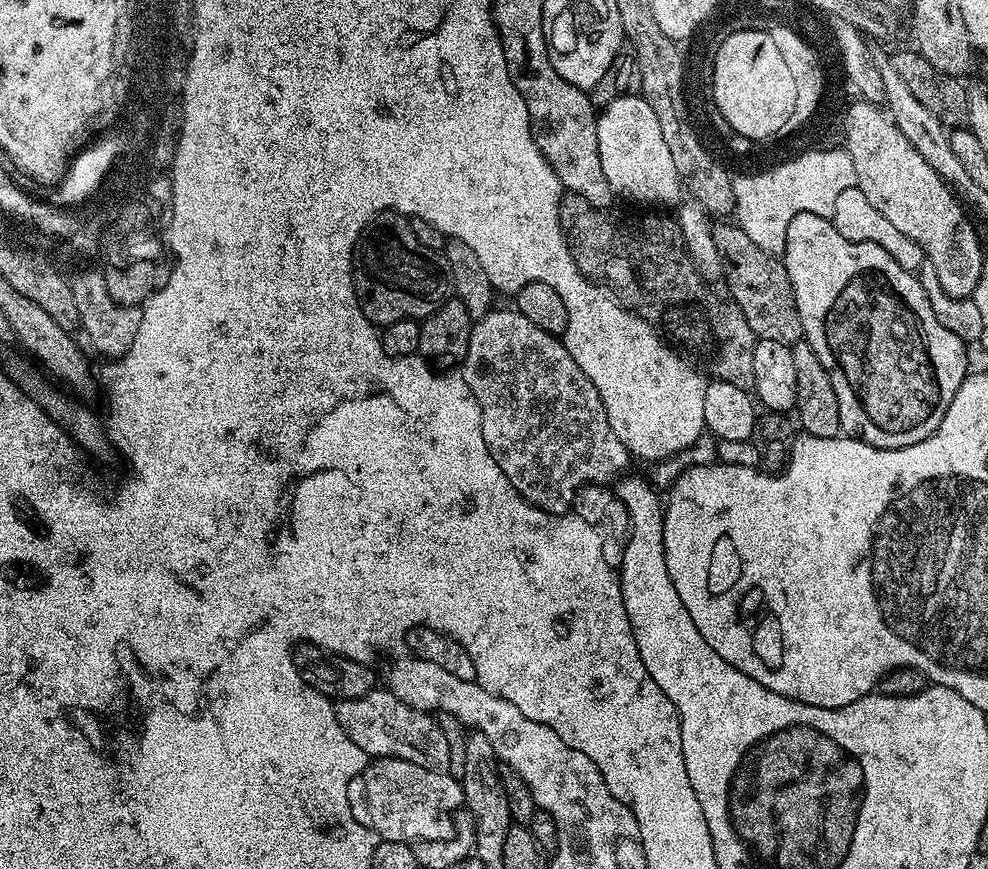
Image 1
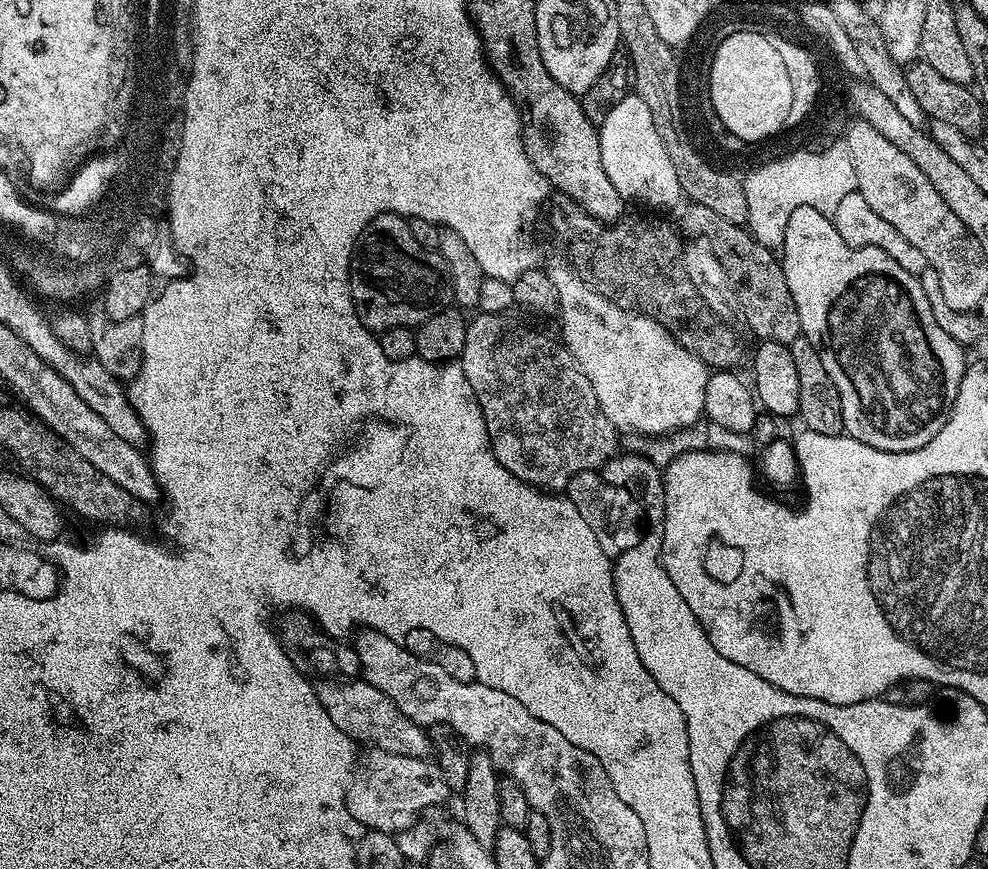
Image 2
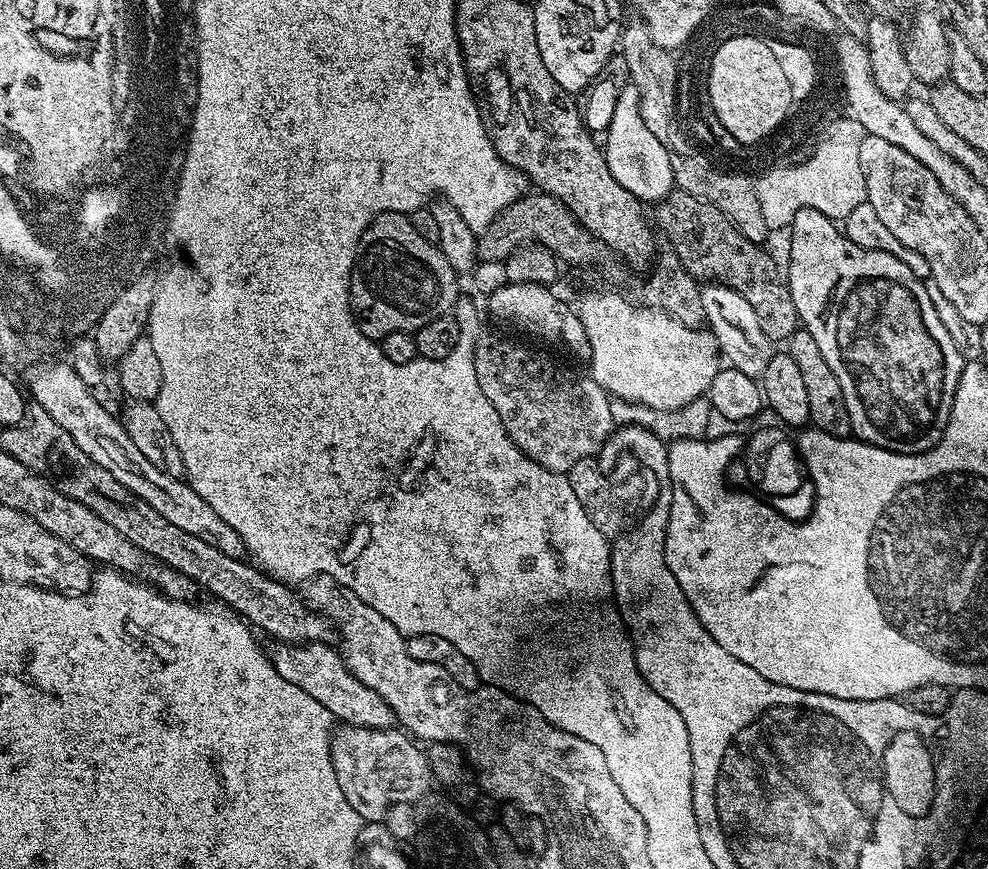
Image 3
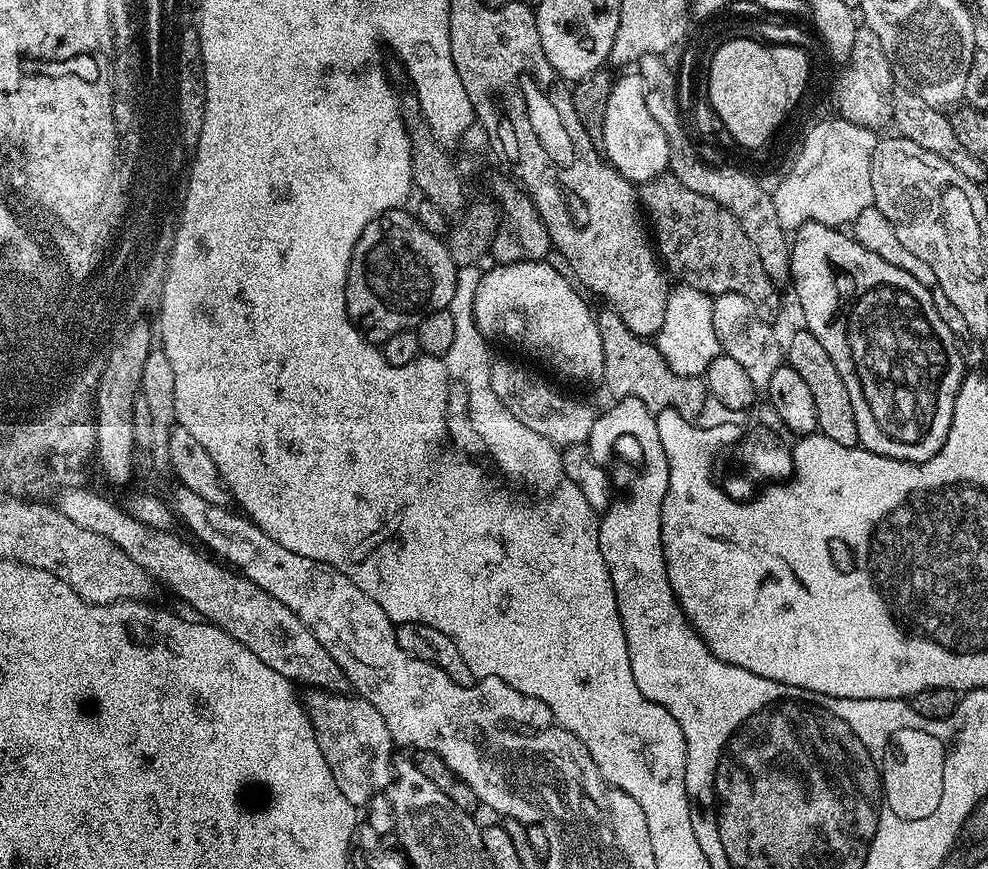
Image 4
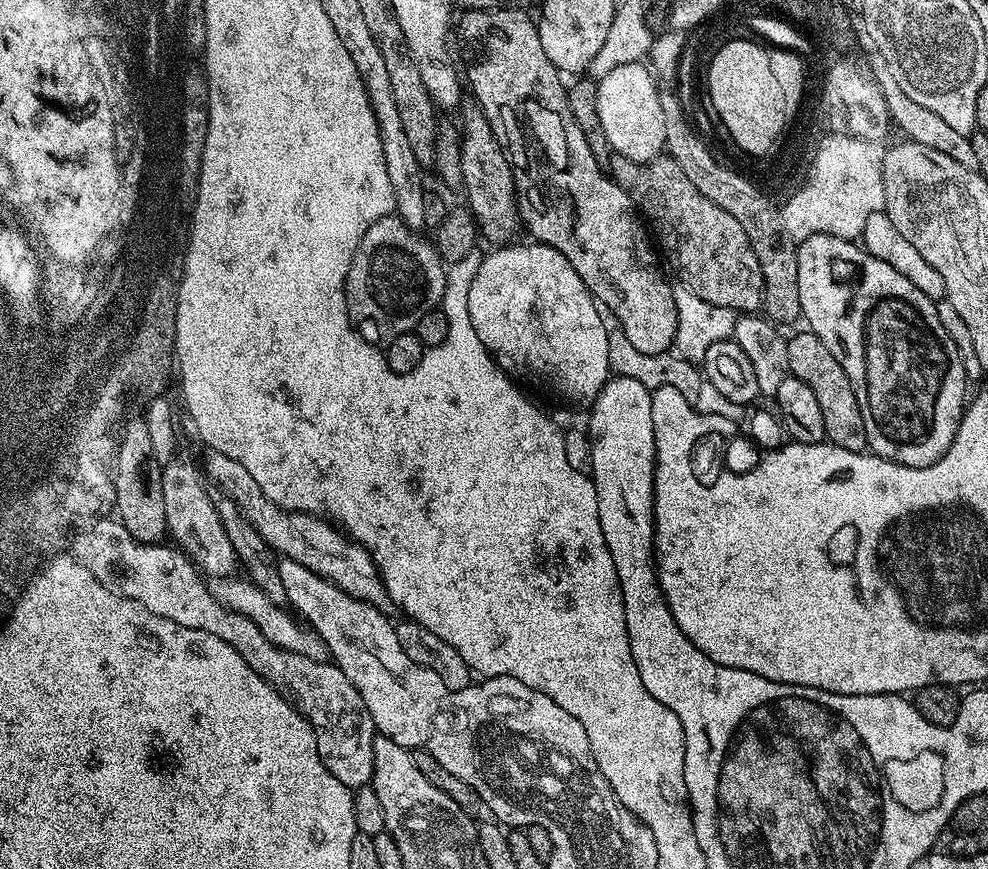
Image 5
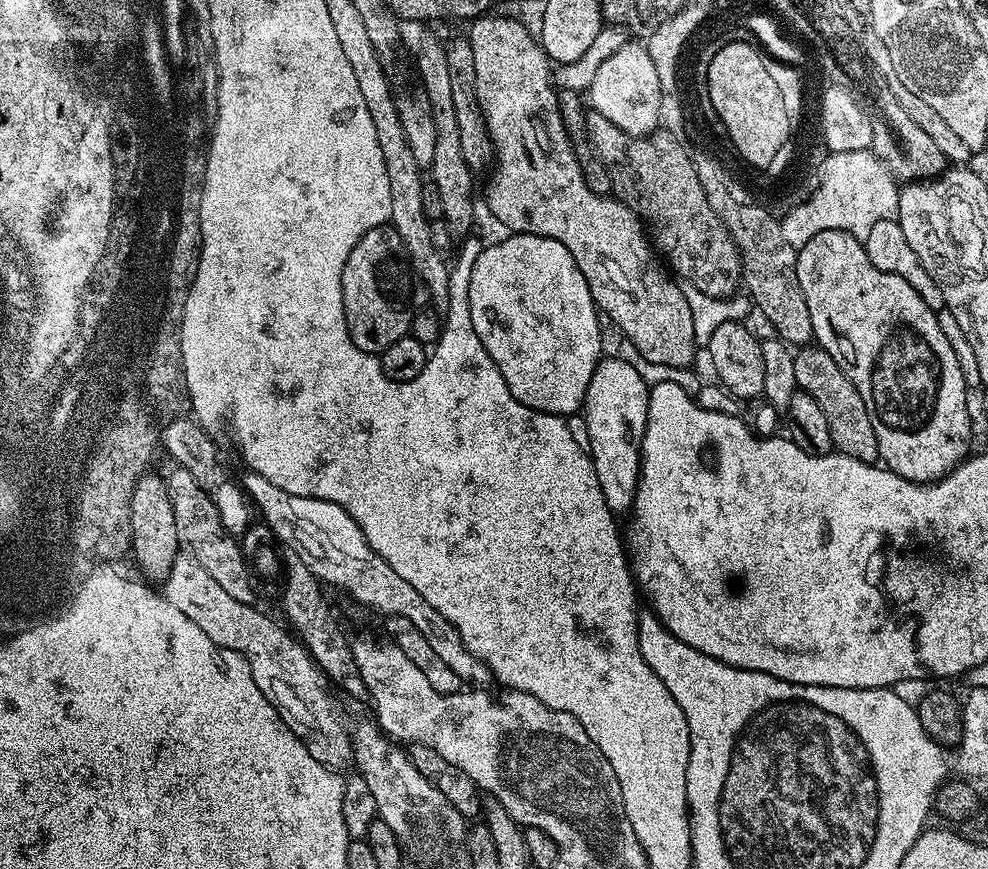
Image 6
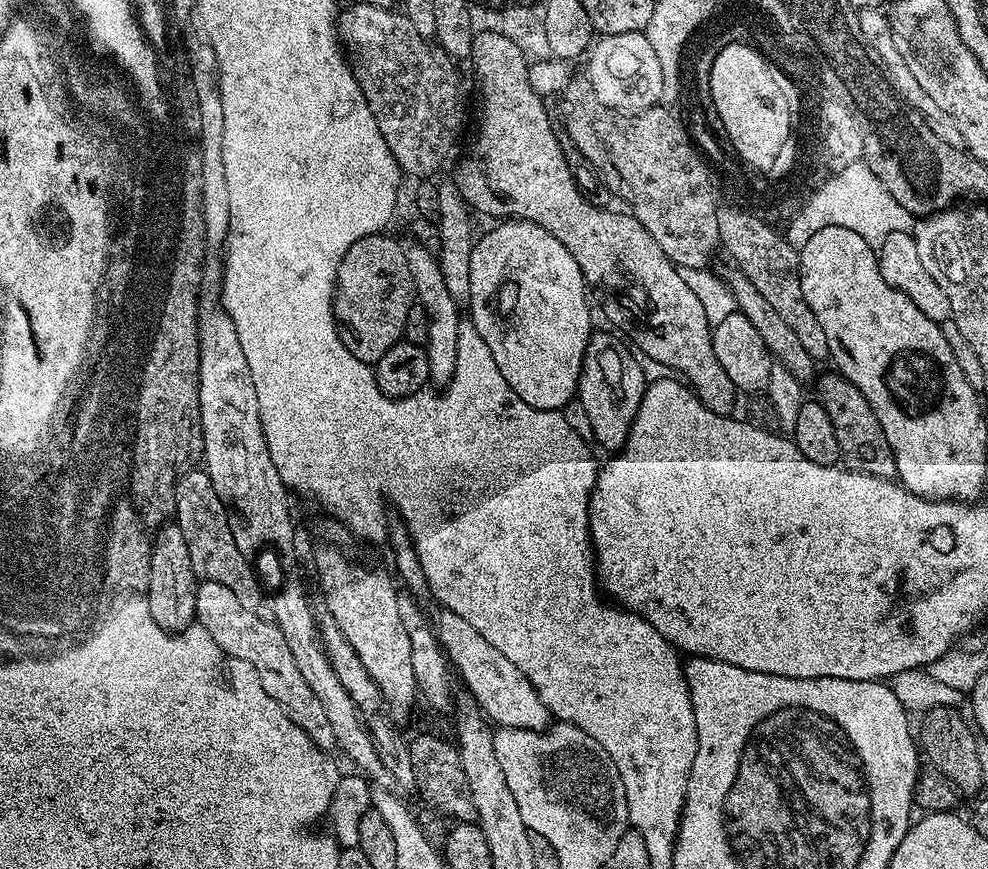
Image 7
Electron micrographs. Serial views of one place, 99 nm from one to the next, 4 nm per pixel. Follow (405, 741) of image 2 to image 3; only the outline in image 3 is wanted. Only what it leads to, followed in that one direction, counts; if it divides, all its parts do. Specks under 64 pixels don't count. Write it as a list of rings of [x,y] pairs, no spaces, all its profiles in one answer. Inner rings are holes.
[[[273,643],[267,649],[268,657],[272,659],[274,670],[286,678],[286,682],[294,682],[298,690],[306,690],[310,698],[322,702],[326,710],[340,724],[352,724],[356,728],[390,728],[393,727],[394,717],[390,706],[370,686],[362,686],[354,674],[341,659],[339,651],[331,643],[318,644],[282,644]]]

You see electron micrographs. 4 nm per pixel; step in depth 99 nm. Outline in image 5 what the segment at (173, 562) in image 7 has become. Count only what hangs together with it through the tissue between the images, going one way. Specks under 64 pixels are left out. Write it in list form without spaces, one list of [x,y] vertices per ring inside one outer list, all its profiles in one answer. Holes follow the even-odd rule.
[[[144,418],[125,419],[118,440],[112,478],[116,487],[115,515],[120,524],[126,526],[126,530],[139,544],[163,541],[168,530],[168,523],[166,522],[166,502],[162,502],[162,464],[156,459],[146,420]]]

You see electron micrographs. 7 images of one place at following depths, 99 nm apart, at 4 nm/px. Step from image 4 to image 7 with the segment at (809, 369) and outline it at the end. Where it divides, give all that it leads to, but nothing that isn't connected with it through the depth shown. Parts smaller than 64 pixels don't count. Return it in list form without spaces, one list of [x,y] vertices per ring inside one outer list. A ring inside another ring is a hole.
[[[829,370],[820,381],[818,380],[815,381],[815,384],[817,383],[815,395],[823,404],[826,414],[830,414],[830,423],[834,425],[834,434],[838,437],[841,461],[857,472],[865,472],[883,480],[896,480],[894,450],[890,442],[886,442],[882,422],[878,422],[878,414],[874,414],[862,390],[858,390],[854,382],[850,382],[835,370]]]

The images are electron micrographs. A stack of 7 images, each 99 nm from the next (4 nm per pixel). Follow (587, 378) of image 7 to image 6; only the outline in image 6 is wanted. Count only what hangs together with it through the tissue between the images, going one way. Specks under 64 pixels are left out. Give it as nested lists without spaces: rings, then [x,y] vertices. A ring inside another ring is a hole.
[[[614,354],[598,361],[586,390],[582,415],[590,430],[592,465],[613,514],[627,513],[640,487],[640,443],[646,430],[649,387],[630,362]]]

